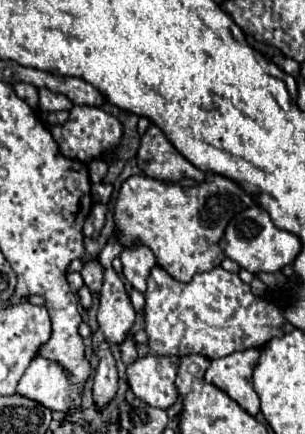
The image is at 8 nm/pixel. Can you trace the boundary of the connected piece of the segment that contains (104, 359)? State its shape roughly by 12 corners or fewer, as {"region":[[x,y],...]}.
{"region":[[108,341],[98,347],[94,401],[108,405],[116,395],[118,371]]}

